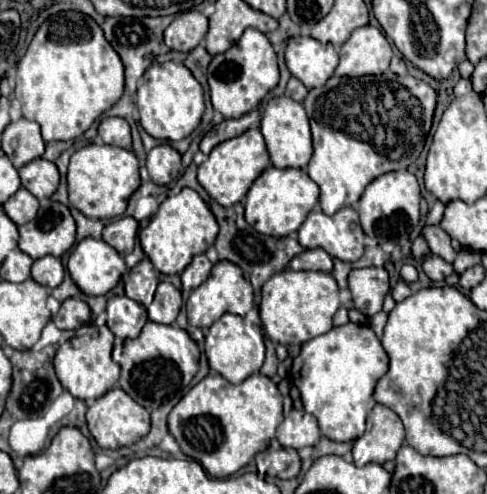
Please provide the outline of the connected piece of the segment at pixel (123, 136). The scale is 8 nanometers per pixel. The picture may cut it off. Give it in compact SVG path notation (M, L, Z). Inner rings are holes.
M107 117L99 125L99 135L107 145L131 149L131 127L121 117Z

